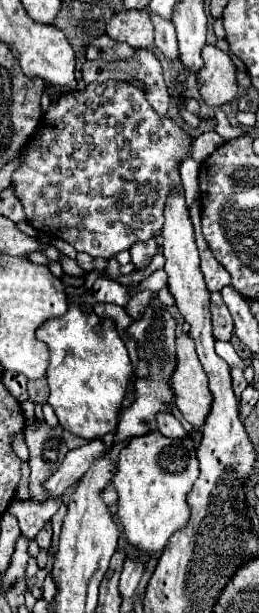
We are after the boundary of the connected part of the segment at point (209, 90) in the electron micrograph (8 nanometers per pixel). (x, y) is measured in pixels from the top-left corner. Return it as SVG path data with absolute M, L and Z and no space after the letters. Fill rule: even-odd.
M206 45L202 49L204 65L196 71L198 89L202 101L212 107L220 107L238 97L238 83L236 83L236 67L232 59L214 45Z

